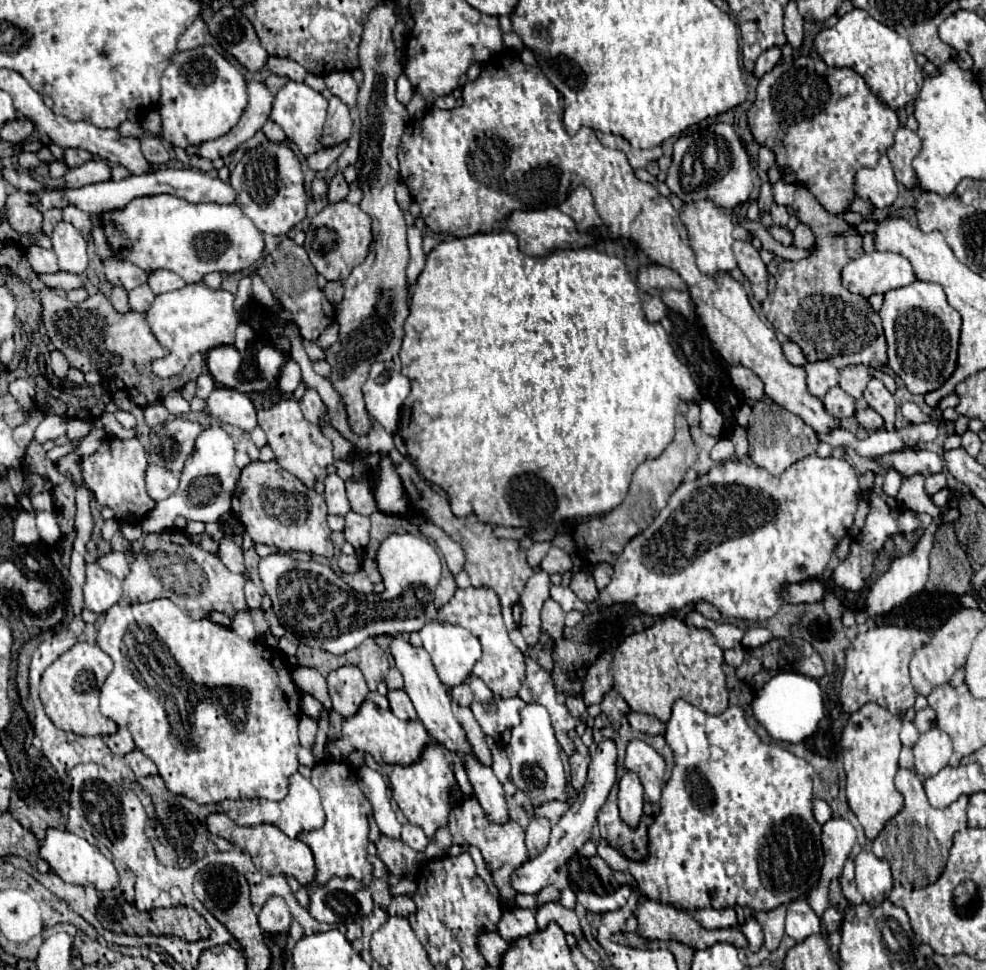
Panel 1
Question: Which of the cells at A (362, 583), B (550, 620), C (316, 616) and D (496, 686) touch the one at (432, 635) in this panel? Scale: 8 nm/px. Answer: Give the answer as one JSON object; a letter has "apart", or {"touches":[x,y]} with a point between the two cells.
{"A":"apart","B":"apart","C":{"touches":[423,626]},"D":{"touches":[471,633]}}

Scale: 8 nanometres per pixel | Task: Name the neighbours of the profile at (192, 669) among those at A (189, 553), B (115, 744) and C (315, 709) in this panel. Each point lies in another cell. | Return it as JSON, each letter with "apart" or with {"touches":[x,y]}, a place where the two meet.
{"A":{"touches":[181,608]},"B":{"touches":[130,734]},"C":{"touches":[300,704]}}

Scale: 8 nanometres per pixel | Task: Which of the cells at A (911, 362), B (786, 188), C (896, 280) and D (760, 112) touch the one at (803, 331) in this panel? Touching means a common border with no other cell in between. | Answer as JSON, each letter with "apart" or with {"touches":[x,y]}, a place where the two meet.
{"A":{"touches":[884,336]},"B":{"touches":[793,194]},"C":{"touches":[841,280]},"D":{"touches":[817,199]}}

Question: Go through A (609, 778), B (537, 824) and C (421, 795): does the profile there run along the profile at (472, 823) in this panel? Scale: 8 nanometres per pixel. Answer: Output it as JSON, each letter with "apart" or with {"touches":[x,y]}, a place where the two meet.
{"A":{"touches":[514,871]},"B":{"touches":[525,844]},"C":{"touches":[448,815]}}

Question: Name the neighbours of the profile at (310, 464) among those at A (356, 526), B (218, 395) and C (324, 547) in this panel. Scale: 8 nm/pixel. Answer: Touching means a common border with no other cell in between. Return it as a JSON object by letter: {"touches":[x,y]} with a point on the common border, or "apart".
{"A":"apart","B":{"touches":[256,416]},"C":{"touches":[296,477]}}

